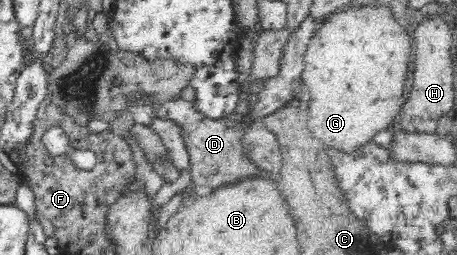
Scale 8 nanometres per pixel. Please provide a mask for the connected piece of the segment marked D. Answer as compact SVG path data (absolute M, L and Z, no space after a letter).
M181 99L168 101L160 106L153 107L158 118L168 120L171 118L177 122L182 131L188 152L189 164L192 174L192 184L208 184L210 188L220 188L248 180L251 178L270 178L270 172L266 172L249 159L245 153L242 138L244 119L242 122L232 122L228 116L220 118L204 117L193 102L185 102Z

